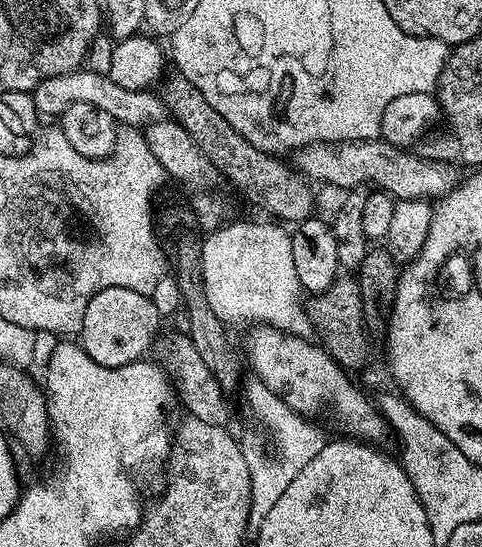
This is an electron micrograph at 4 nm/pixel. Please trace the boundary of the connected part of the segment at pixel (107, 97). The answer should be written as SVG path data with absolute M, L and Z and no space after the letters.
M90 68L72 70L59 76L51 76L39 83L31 92L38 115L53 114L59 116L71 104L95 104L95 108L103 108L107 116L125 128L144 128L153 122L160 122L167 111L160 97L152 89L132 90L120 87L108 73L96 74Z

